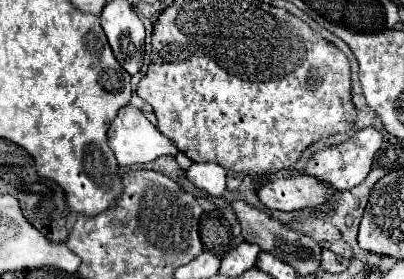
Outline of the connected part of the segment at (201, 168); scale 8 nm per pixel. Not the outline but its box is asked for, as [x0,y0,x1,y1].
[187,162,226,196]

